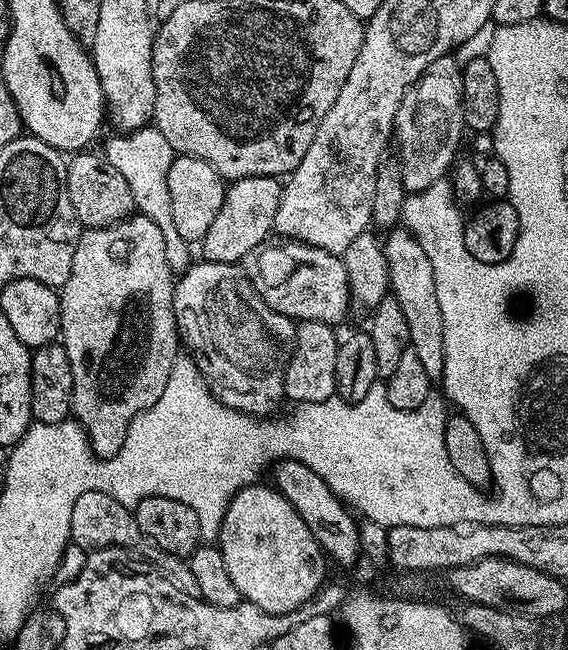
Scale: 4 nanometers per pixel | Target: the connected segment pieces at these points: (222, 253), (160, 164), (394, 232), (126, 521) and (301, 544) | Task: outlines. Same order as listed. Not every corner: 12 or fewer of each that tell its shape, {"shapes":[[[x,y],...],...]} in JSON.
{"shapes":[[[282,184],[227,185],[205,261],[239,265],[273,235]],[[155,126],[108,140],[105,160],[126,178],[135,209],[162,231],[166,260],[192,262],[175,229],[166,178],[174,153]],[[403,226],[383,239],[389,291],[428,377],[445,370],[433,267]],[[101,492],[70,514],[71,543],[127,549],[199,597],[187,559],[142,534],[133,509]],[[275,487],[228,501],[218,547],[241,597],[282,614],[326,557]]]}

